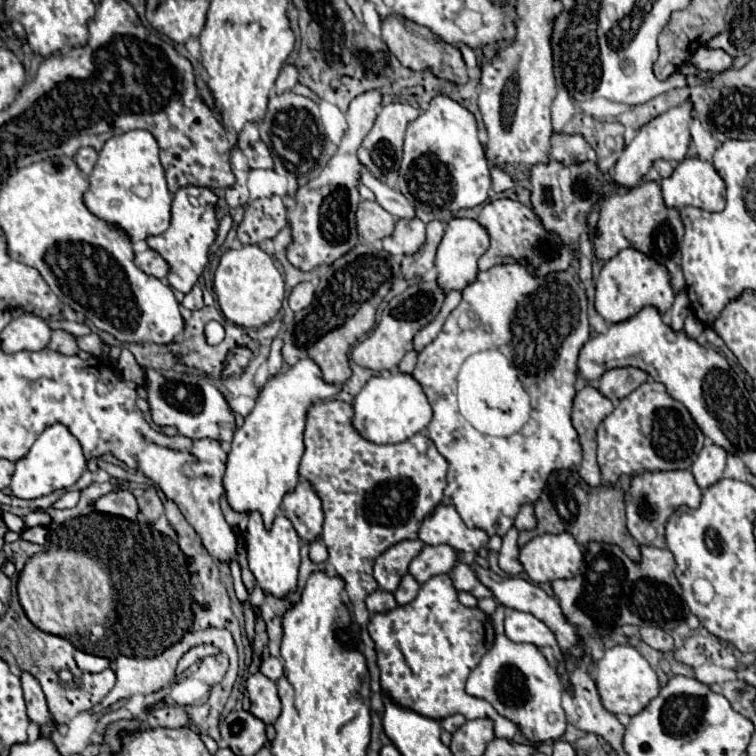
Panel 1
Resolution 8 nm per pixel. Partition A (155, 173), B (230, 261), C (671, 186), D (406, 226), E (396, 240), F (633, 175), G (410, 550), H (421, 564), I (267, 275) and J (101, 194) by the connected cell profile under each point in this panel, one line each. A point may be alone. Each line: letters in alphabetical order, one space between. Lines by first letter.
A J
B I
C
D E
F
G
H

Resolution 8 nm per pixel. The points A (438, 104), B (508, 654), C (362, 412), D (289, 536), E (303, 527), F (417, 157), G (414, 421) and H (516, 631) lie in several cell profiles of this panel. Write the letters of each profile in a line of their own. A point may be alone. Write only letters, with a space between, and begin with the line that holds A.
A F
B
C G
D
E
H

